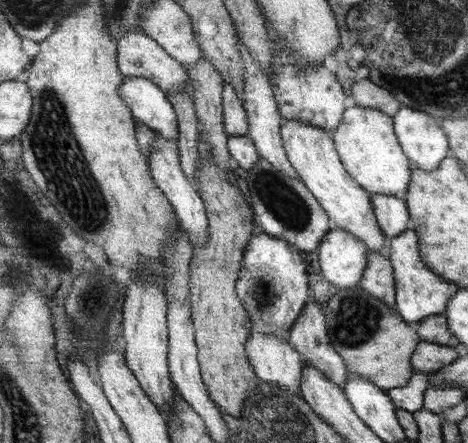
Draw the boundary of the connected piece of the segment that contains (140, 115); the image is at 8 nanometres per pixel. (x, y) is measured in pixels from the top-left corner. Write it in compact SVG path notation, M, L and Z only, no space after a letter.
M126 76L119 91L124 102L131 108L136 122L147 124L177 144L178 118L167 92L150 79L131 76Z

